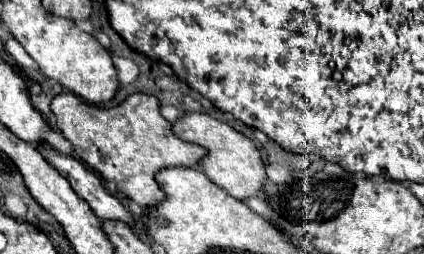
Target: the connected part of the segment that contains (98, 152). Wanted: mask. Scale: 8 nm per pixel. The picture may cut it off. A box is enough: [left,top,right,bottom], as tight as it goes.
[51,92,205,206]

